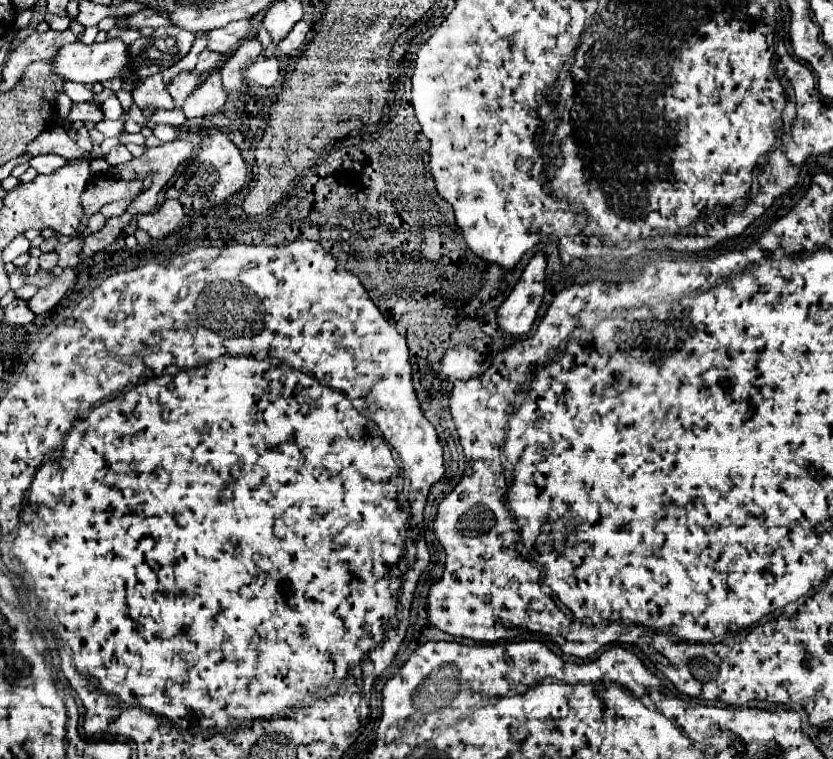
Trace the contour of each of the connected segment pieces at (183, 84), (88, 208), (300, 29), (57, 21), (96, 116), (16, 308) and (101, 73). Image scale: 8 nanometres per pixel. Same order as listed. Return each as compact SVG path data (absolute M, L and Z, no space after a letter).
M184 72L174 78L174 82L168 86L168 92L170 92L176 108L180 108L184 104L184 98L196 88L198 82L200 82L200 76L192 74L192 72Z
M94 176L88 182L88 188L81 195L82 208L82 226L88 224L88 218L96 214L104 204L116 202L116 200L134 200L142 192L142 182L140 180L112 180L106 176Z
M304 20L296 22L294 28L288 32L288 36L282 38L282 42L278 42L280 52L282 52L282 54L290 54L290 52L298 50L298 48L304 44L304 40L306 40L308 30L310 30L310 26L308 26Z
M46 14L44 20L50 24L52 30L66 30L72 22L68 16L52 16L52 14Z
M74 102L72 108L70 108L70 114L66 116L66 120L70 120L70 122L76 122L76 120L100 122L102 120L102 110L100 110L100 106L92 104L92 102L80 102L80 104Z
M14 300L12 304L8 304L4 308L4 316L6 316L6 322L14 326L26 326L34 320L34 312L26 306L24 300Z
M80 40L72 44L64 44L56 58L52 58L52 72L64 80L82 82L82 84L94 84L108 78L120 78L120 74L128 72L128 54L126 44L122 40L106 40L104 44L90 44L82 46Z

